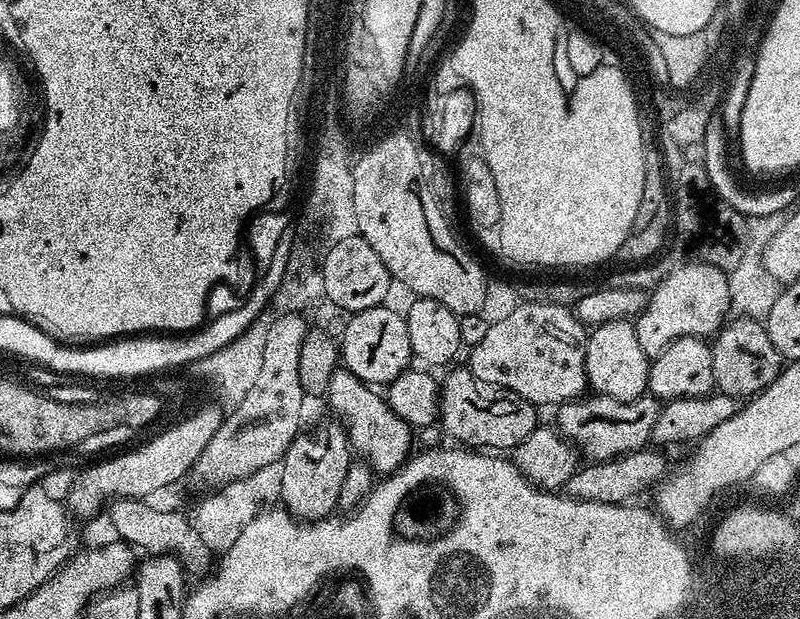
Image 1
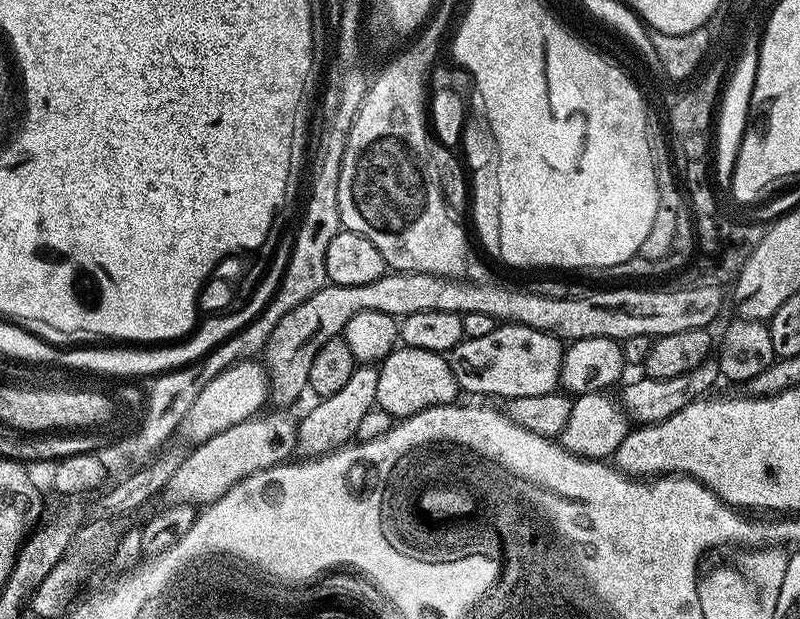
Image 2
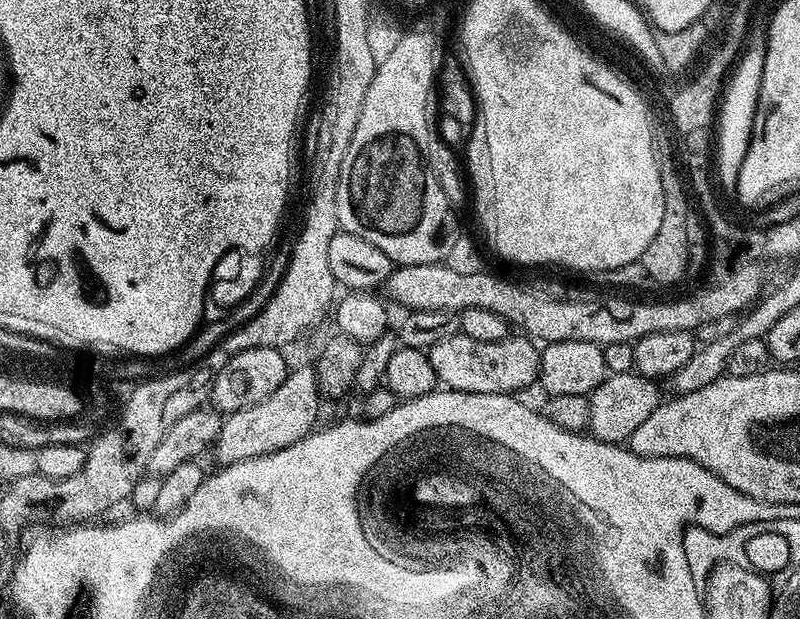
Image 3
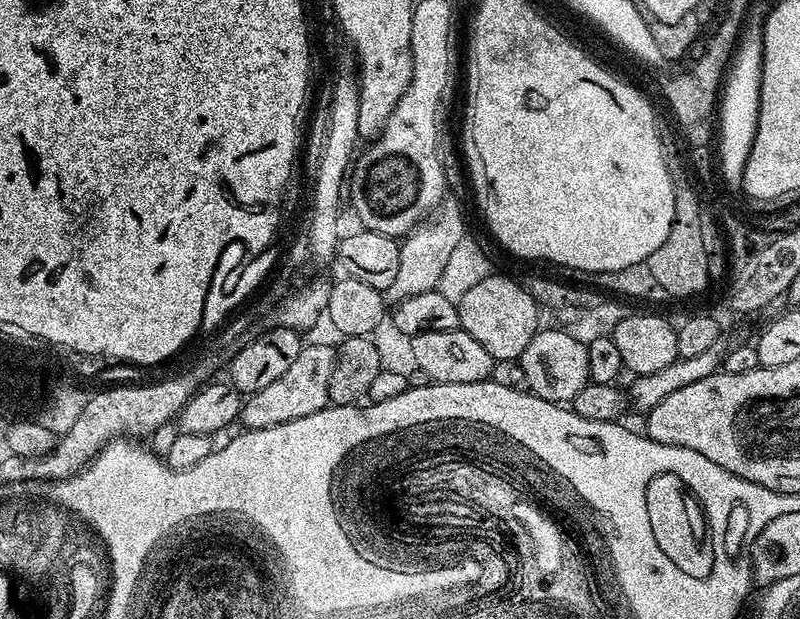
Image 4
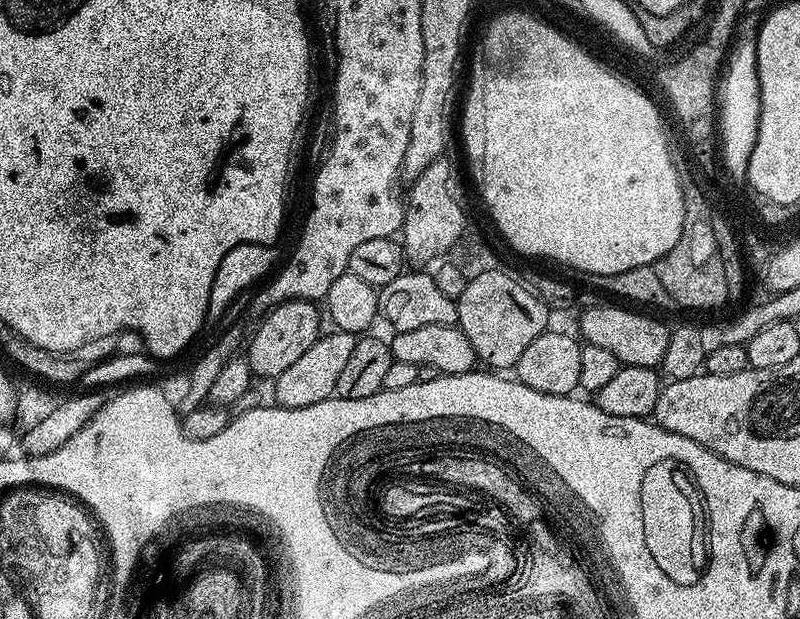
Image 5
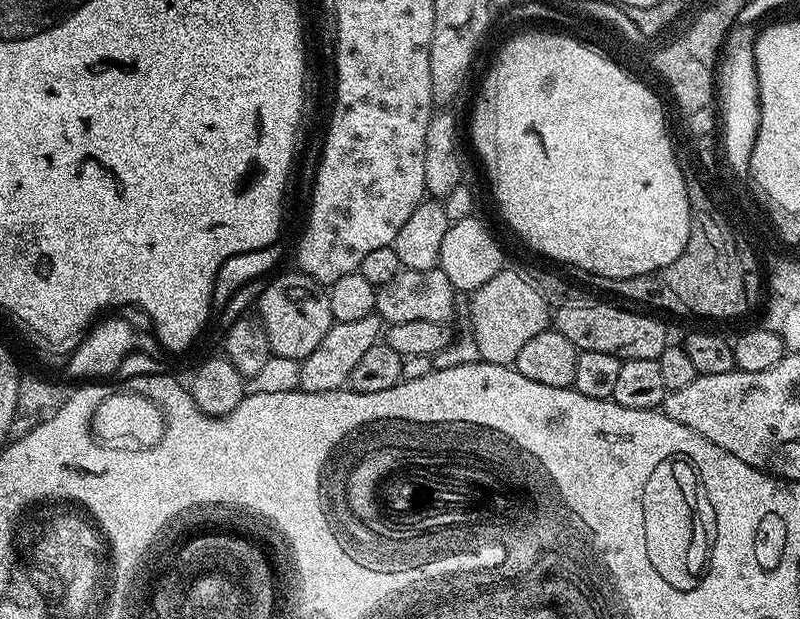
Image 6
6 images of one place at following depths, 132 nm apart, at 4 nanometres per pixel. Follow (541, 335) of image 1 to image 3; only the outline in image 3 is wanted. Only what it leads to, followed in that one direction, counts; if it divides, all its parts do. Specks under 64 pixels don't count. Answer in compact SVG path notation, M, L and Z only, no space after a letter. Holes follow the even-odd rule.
M457 334L442 338L426 353L439 383L453 392L520 394L540 378L541 349L523 334L510 334L498 342L477 342L475 338Z

